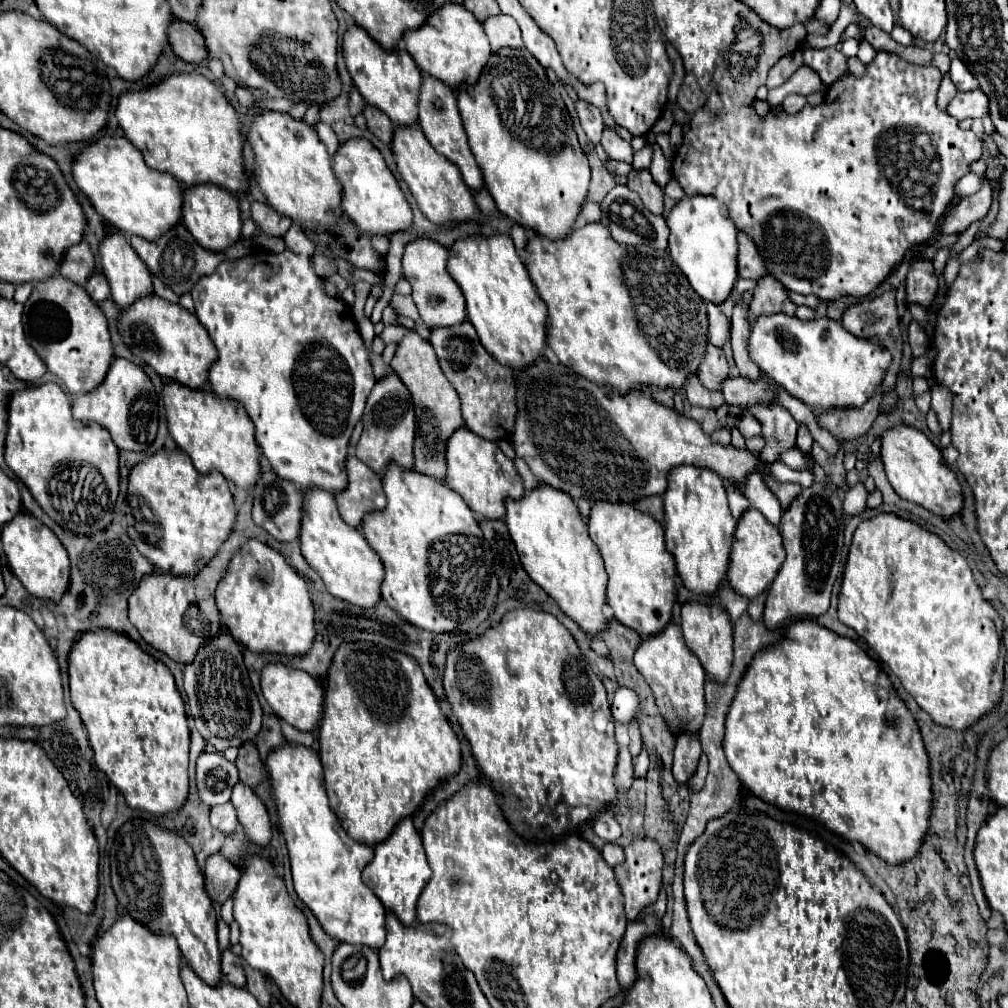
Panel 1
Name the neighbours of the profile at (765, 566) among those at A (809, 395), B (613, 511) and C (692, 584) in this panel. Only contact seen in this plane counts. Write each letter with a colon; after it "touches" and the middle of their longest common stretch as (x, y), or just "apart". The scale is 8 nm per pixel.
A: apart
B: apart
C: touches (731, 550)

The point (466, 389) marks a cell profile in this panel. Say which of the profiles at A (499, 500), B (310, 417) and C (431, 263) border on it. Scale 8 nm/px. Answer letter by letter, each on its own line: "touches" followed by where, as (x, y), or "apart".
A: touches (480, 436)
B: apart
C: touches (447, 326)

